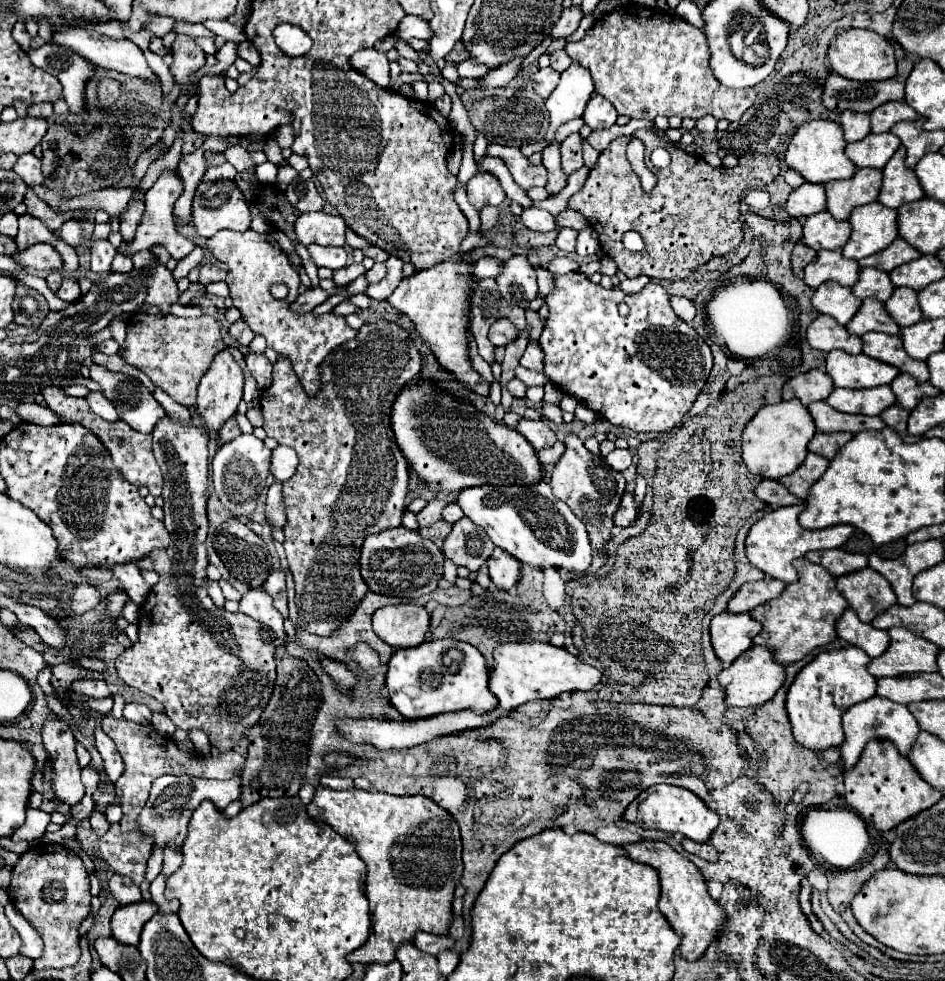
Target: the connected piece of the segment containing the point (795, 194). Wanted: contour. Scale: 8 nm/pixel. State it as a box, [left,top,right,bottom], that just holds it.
[785,184,825,218]

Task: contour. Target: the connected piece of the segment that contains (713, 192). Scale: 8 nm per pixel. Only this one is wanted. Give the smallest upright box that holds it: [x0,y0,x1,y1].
[569,130,779,280]

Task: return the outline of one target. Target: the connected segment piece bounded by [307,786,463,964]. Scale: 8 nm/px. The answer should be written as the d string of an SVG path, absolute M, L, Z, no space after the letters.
M319 786L315 790L313 802L307 806L311 818L329 824L337 834L345 840L353 842L359 858L367 864L367 882L365 896L369 900L371 916L373 916L373 932L369 940L347 954L351 964L389 964L395 960L395 950L411 942L419 930L429 934L445 936L451 926L453 910L453 892L461 882L463 862L461 862L461 836L459 826L451 818L451 814L437 806L431 798L423 796L391 796L383 792L365 792L365 790L345 790L337 792L331 788Z

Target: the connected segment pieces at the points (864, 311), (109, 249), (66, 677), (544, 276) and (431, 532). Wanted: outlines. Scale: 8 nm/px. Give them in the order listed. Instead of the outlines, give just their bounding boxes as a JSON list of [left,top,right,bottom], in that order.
[[845,298,901,336],[91,240,117,274],[53,660,85,698],[535,266,551,294],[421,520,451,548]]

